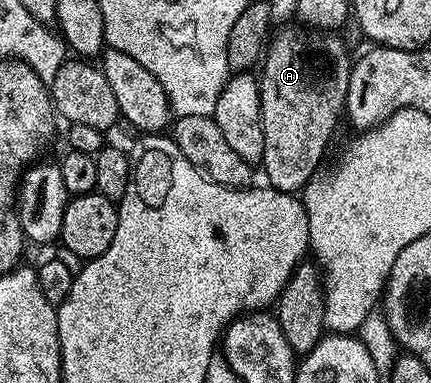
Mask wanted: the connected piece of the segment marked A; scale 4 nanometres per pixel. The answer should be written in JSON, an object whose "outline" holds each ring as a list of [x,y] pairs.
{"outline":[[[289,24],[272,35],[267,49],[263,55],[263,61],[259,66],[259,81],[261,83],[261,123],[263,124],[263,160],[259,163],[260,169],[265,169],[265,178],[270,187],[281,190],[284,194],[297,194],[304,191],[305,186],[318,173],[317,165],[325,158],[325,149],[329,146],[329,141],[333,138],[333,133],[337,130],[337,125],[343,122],[345,114],[345,101],[347,100],[347,84],[351,80],[354,59],[349,58],[349,50],[345,47],[345,42],[337,32],[326,32],[316,28],[306,28],[301,24]]]}

